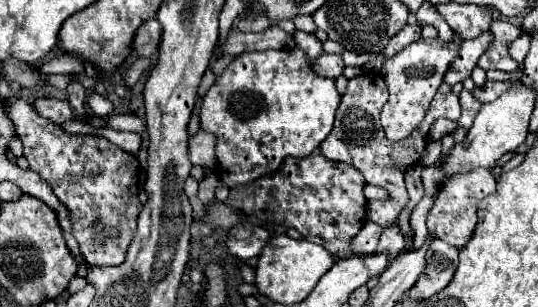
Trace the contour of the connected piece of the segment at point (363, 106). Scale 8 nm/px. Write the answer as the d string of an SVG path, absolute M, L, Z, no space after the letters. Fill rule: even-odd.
M366 71L366 73L350 79L348 89L342 95L342 101L340 101L338 111L336 111L334 129L320 143L320 151L324 157L328 157L332 161L342 161L342 163L354 165L366 177L366 181L370 185L378 185L390 193L390 201L372 201L370 203L372 207L368 209L372 215L380 215L380 217L368 217L368 219L372 219L374 223L378 223L382 227L388 227L390 223L398 221L400 211L408 203L404 173L410 165L416 165L420 161L420 155L426 147L426 135L430 131L430 125L440 117L458 121L460 103L458 103L458 97L452 93L446 93L446 95L436 93L436 97L430 103L430 109L426 111L422 127L418 127L414 133L410 133L404 141L390 143L384 137L384 131L380 127L380 111L382 111L384 101L388 101L388 89L386 89L384 77L378 71Z

